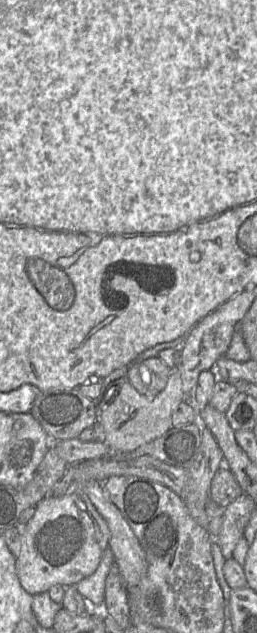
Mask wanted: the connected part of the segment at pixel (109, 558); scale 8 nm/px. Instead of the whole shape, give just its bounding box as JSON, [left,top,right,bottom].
[75,547,113,609]

